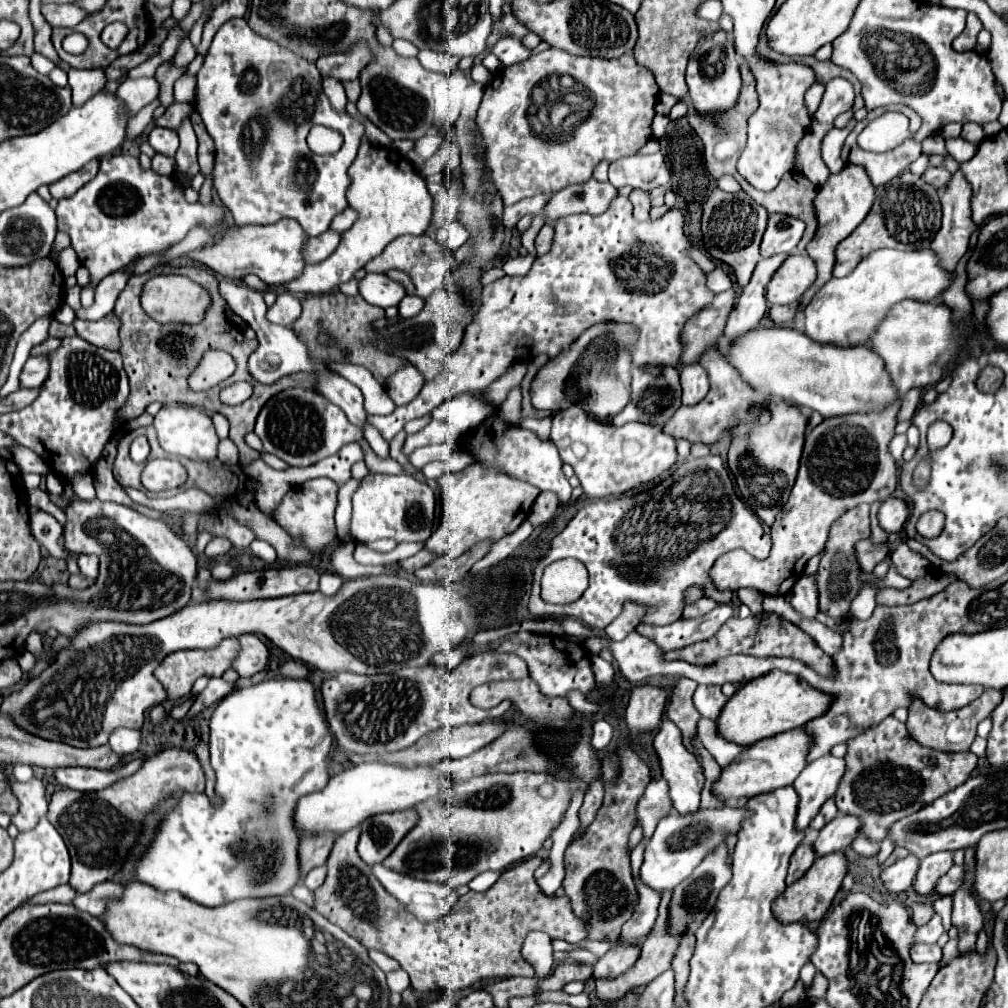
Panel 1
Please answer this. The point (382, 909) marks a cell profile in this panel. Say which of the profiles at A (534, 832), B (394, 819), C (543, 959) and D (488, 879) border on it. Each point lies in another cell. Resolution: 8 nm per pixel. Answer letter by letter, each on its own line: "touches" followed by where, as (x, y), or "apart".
A: touches (519, 862)
B: touches (358, 851)
C: touches (522, 945)
D: touches (489, 886)

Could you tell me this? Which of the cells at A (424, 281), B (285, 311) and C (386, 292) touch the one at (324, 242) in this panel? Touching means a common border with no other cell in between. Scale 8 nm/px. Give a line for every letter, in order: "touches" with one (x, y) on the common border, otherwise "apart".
A: apart
B: apart
C: apart

